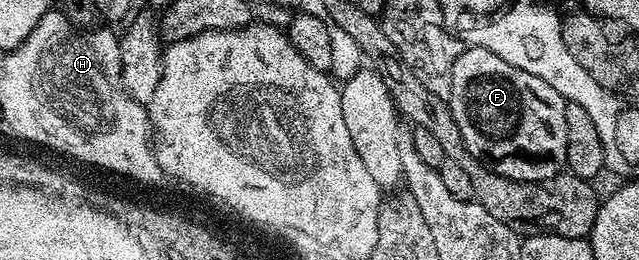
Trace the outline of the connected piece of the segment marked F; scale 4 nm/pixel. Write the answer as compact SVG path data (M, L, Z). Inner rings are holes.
M466 46L454 59L448 105L456 120L456 128L460 128L466 150L479 160L498 162L494 163L498 173L513 182L542 182L565 167L568 140L567 129L564 128L566 103L552 84L544 84L540 76L532 76L532 72L524 72L508 64L508 60L500 60L500 56L496 56L496 52L488 52L488 48Z

